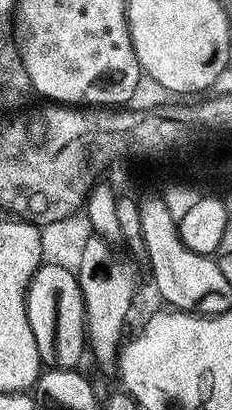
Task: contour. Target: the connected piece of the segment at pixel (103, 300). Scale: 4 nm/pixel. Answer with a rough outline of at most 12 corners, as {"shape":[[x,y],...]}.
{"shape":[[93,234],[75,275],[87,344],[116,369],[139,276]]}

